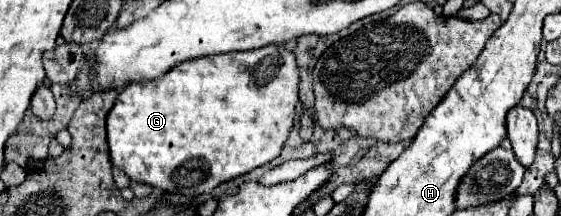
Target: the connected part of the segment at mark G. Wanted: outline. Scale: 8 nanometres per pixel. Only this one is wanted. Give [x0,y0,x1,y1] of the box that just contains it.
[106,45,298,195]

